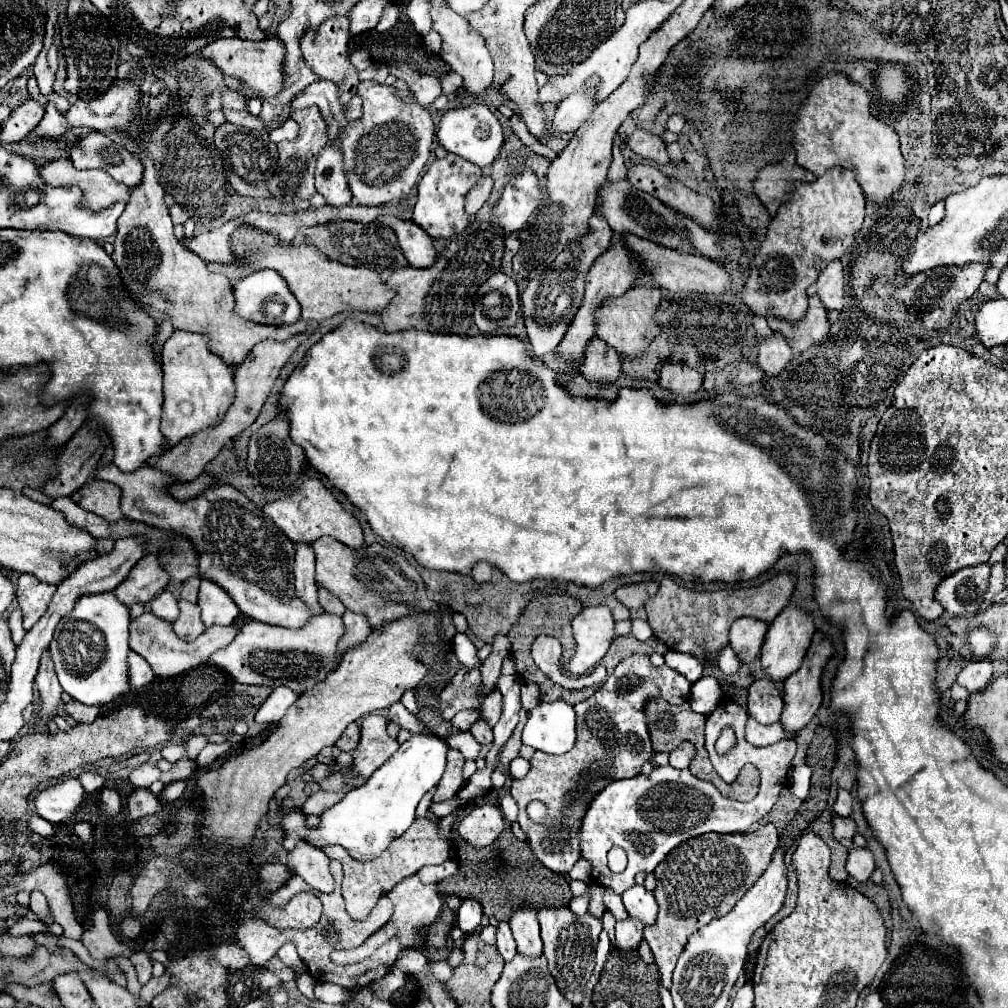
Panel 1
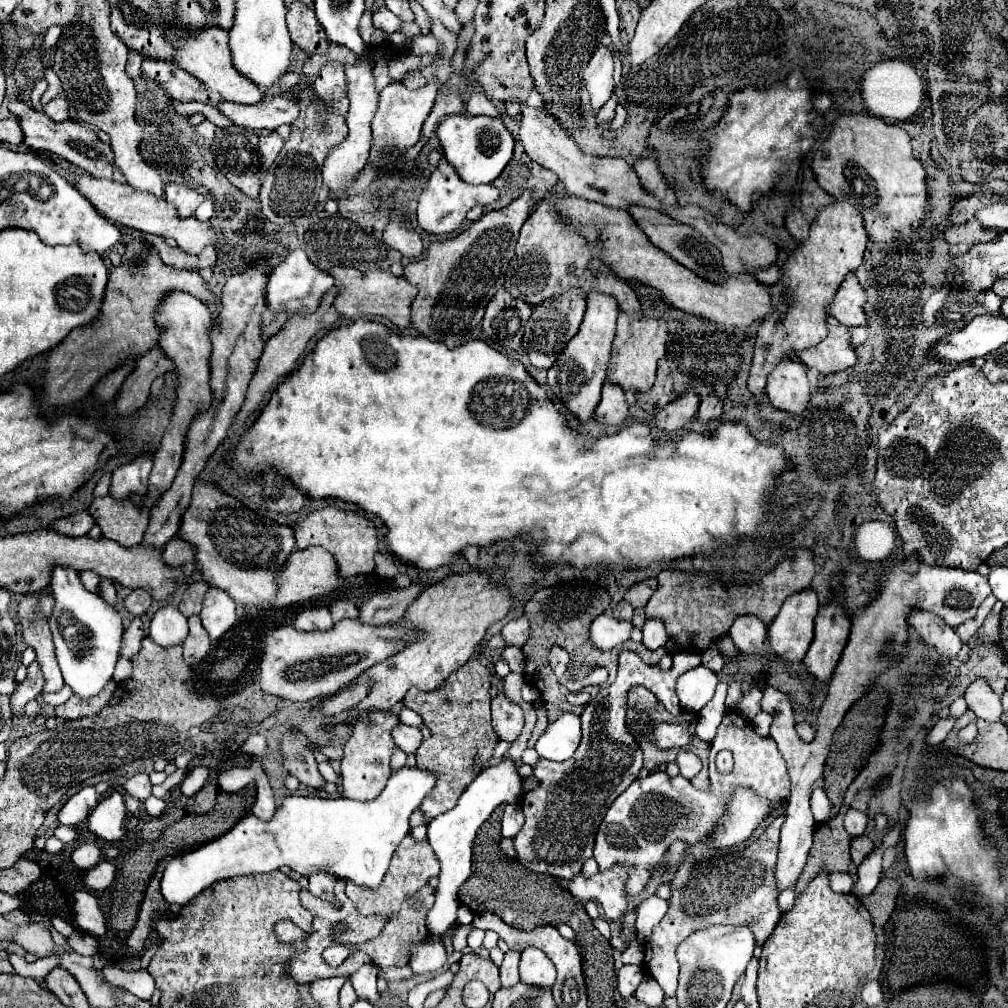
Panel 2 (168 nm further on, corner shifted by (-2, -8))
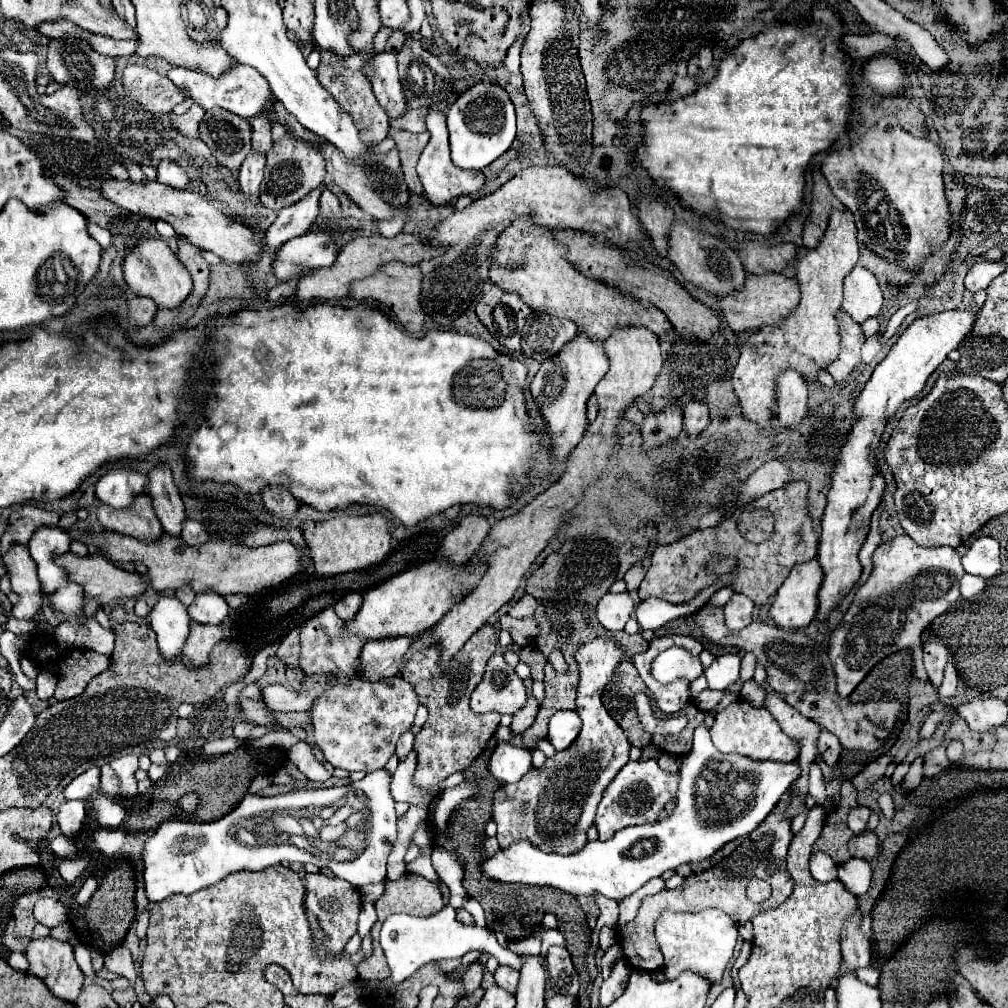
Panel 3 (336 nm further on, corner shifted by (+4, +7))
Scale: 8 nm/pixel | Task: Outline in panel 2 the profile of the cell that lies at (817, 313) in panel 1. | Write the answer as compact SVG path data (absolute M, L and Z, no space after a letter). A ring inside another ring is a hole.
M827 319L829 335L817 347L809 351L801 351L797 355L807 367L815 367L823 375L835 375L841 371L851 371L857 363L855 347L851 345L851 333L845 325L837 323L837 319Z

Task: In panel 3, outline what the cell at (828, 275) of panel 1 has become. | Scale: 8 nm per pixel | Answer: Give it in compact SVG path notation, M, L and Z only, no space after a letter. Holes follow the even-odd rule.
M855 266L851 274L847 274L847 280L843 280L843 290L845 296L841 310L845 310L855 322L861 324L863 320L879 314L883 296L875 276L869 270Z

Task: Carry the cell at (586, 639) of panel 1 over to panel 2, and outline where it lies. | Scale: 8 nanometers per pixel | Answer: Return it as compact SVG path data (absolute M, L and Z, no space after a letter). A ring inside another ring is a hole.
M603 613L591 623L591 639L597 649L609 651L615 645L625 643L631 637L631 629L633 629L631 621L615 619L615 617Z

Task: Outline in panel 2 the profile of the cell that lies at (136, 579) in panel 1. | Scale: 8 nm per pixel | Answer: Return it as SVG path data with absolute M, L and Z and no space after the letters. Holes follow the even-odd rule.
M173 537L167 545L165 545L165 551L163 551L163 559L167 565L173 565L173 567L179 567L185 575L197 575L195 571L195 549L183 541L181 537Z

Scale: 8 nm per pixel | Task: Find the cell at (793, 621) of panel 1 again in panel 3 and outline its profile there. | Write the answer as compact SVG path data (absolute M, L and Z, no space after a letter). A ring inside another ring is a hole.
M815 558L797 564L775 594L769 608L769 622L783 630L807 628L817 612L817 590L821 578L823 572Z

